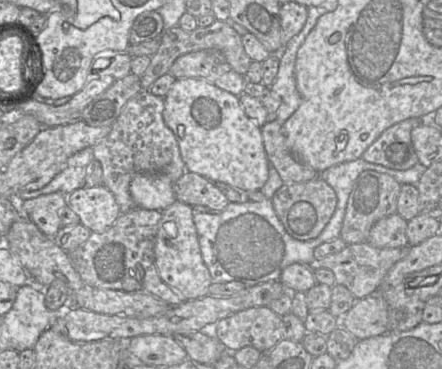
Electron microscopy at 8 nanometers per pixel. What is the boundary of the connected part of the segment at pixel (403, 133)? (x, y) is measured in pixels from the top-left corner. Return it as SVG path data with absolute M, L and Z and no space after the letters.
M409 118L386 129L362 154L366 162L380 164L390 169L408 170L418 163L411 140L412 130L426 119Z

